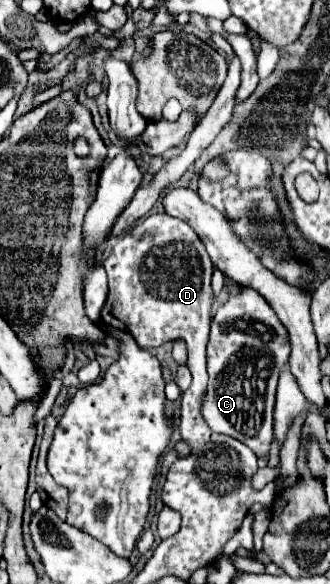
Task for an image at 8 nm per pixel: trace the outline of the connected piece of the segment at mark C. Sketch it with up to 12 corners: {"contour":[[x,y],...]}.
{"contour":[[256,290],[218,308],[202,414],[270,458],[290,336]]}

